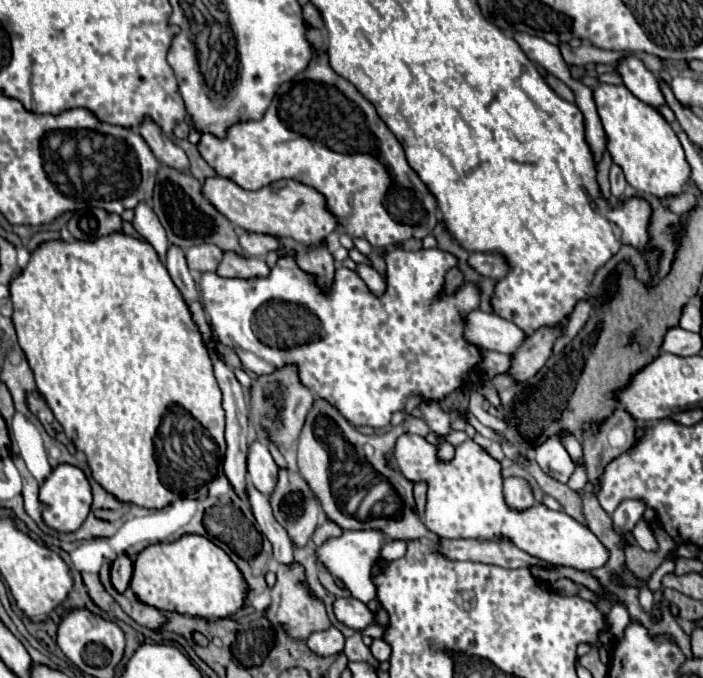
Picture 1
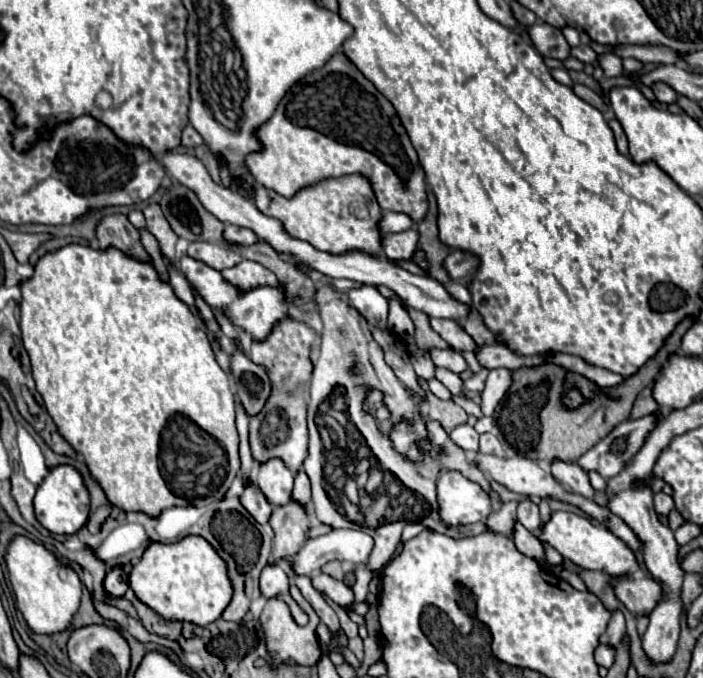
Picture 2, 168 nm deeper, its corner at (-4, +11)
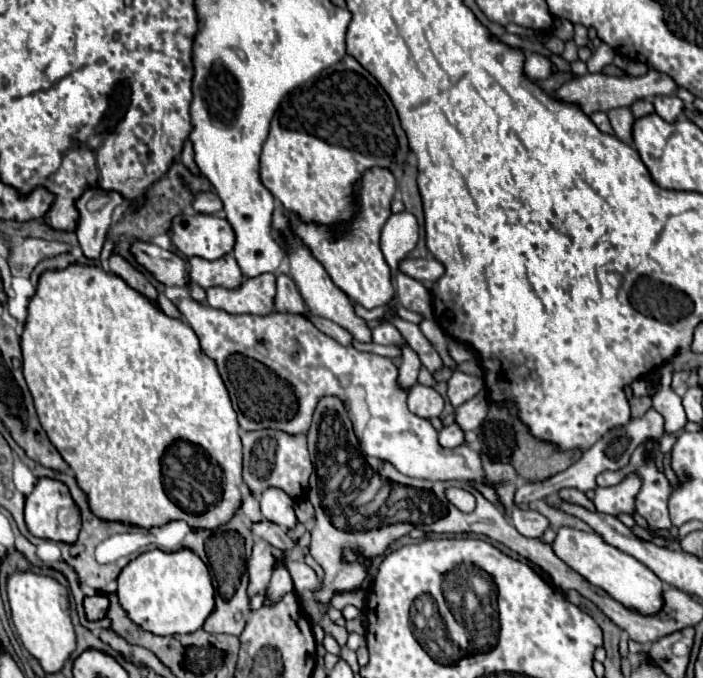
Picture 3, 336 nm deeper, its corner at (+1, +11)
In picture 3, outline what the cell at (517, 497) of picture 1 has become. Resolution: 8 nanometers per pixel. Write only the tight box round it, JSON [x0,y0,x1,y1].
[512,507,550,537]

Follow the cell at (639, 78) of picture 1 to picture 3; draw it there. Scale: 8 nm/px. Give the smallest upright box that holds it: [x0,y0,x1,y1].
[652,95,684,121]

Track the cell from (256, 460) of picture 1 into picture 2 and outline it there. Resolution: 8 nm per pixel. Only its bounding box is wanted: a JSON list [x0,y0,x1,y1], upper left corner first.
[255,459,293,509]

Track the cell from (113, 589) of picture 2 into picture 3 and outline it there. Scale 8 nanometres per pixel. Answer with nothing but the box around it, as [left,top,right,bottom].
[84,593,110,621]

